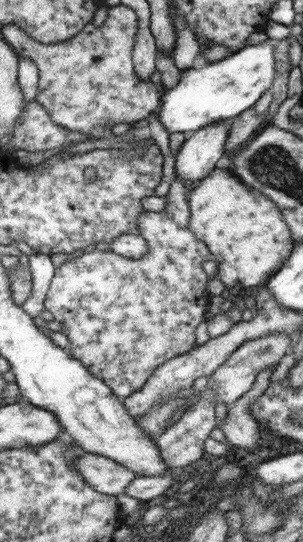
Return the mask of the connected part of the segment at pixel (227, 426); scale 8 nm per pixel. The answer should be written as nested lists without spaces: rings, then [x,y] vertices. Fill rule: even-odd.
[[[269,366],[268,369],[258,373],[249,392],[228,405],[226,416],[218,426],[229,444],[237,447],[241,453],[250,452],[256,448],[258,424],[253,415],[249,414],[249,406],[254,404],[268,388],[273,367]]]

